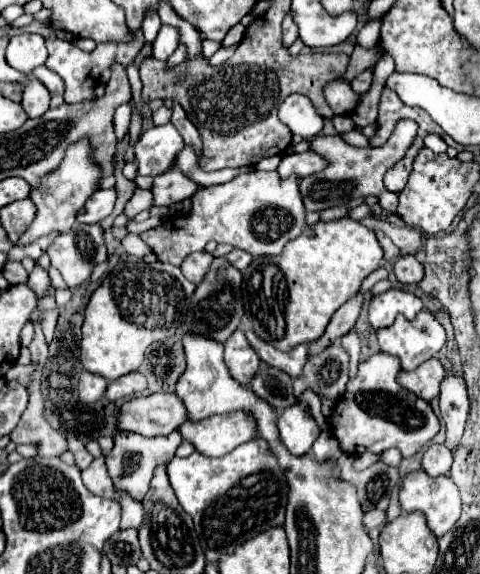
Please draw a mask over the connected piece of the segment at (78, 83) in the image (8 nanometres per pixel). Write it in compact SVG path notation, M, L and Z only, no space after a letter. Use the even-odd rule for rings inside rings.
M142 29L130 30L129 32L132 35L130 42L104 42L104 44L98 44L94 52L84 52L78 46L72 46L66 40L46 38L46 48L48 48L46 68L50 68L52 72L56 72L64 80L64 84L66 84L66 92L64 92L66 102L86 102L86 100L92 100L94 98L92 86L96 85L94 80L97 80L106 68L110 68L118 60L116 58L118 52L126 52L126 64L130 64L138 56L140 48L144 46ZM136 32L138 32L138 36L134 36Z

